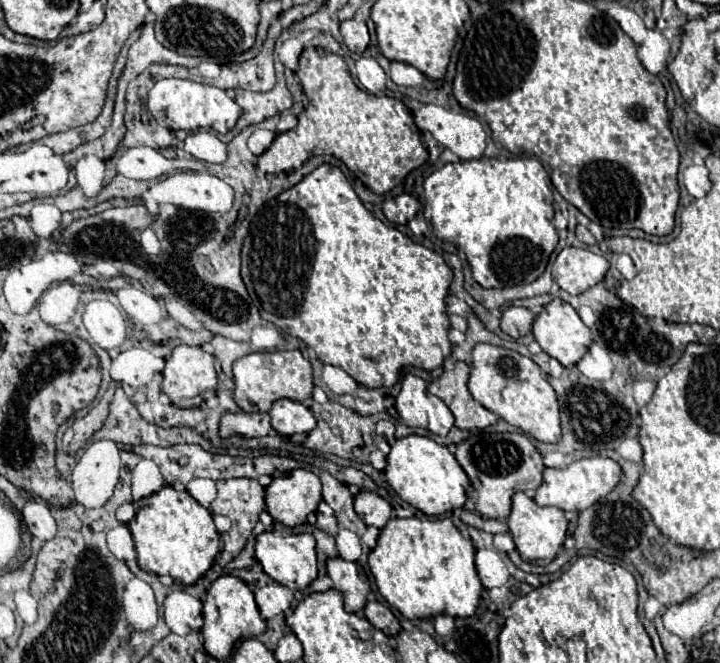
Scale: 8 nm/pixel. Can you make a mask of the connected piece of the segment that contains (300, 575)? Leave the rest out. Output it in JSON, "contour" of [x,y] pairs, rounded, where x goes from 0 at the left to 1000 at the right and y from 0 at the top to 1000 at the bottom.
{"contour":[[[365,802],[354,817],[354,839],[365,860],[388,881],[404,890],[421,890],[440,872],[440,839],[438,839],[438,811],[432,805],[401,805],[390,808],[382,802]]]}

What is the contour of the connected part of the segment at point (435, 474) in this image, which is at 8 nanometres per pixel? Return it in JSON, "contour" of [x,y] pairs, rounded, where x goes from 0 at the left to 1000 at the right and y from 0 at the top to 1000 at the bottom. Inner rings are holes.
{"contour":[[[576,655],[549,664],[543,685],[538,688],[535,718],[543,736],[563,757],[590,772],[593,778],[610,778],[643,766],[649,757],[649,736],[654,733],[654,724],[649,724],[649,715],[643,712],[643,706],[638,706],[638,697],[621,679],[621,673],[613,673],[593,658]]]}

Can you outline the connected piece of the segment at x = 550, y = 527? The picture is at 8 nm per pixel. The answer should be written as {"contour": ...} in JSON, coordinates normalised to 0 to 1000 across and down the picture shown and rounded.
{"contour":[[[718,742],[713,748],[713,766],[710,766],[710,778],[704,784],[707,793],[707,805],[715,814],[718,833],[724,836],[724,842],[729,848],[765,848],[771,842],[771,836],[776,833],[776,827],[785,817],[785,805],[788,805],[788,781],[785,772],[779,766],[765,766],[765,763],[749,763],[743,760],[743,754],[729,745],[729,742]]]}

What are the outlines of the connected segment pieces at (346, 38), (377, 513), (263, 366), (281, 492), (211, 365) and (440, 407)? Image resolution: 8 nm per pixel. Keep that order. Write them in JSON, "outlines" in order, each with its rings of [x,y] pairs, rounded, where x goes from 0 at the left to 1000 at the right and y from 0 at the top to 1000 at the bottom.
{"outlines":[[[[479,30],[474,33],[474,54],[479,69],[488,78],[507,78],[513,69],[513,48],[510,48],[510,36],[504,30]]],[[[501,739],[493,748],[493,772],[510,793],[521,793],[521,796],[532,796],[543,781],[540,757],[513,739]]],[[[415,528],[351,531],[324,549],[324,576],[324,600],[338,621],[374,621],[379,606],[388,600],[401,600],[410,606],[424,606],[426,600],[432,600],[435,555]]],[[[413,706],[393,721],[379,721],[368,745],[371,772],[379,784],[396,793],[421,790],[426,775],[440,769],[443,757],[446,724],[421,706]]],[[[246,522],[240,525],[238,540],[229,546],[226,558],[226,591],[235,603],[250,615],[268,615],[300,596],[303,564],[299,558],[299,540],[279,528],[276,522]]],[[[563,564],[549,615],[563,643],[582,643],[610,658],[618,658],[632,640],[632,627],[621,609],[601,597],[590,573],[576,564]]]]}

